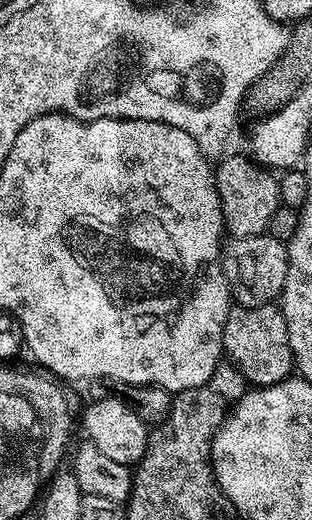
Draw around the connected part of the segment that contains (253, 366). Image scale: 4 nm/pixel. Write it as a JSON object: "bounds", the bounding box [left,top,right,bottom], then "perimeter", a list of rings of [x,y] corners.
{"bounds":[223,307,295,388],"perimeter":[[[234,307],[230,311],[223,332],[224,355],[236,364],[250,385],[266,388],[275,386],[294,375],[295,365],[291,342],[287,336],[287,322],[280,307]]]}

